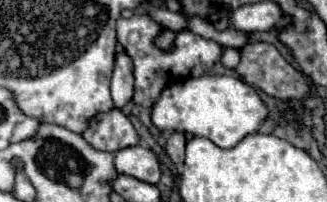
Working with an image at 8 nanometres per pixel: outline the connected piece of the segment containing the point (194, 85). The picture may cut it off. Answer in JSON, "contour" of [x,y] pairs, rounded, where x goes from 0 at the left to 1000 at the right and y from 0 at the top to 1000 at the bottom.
{"contour":[[[615,376],[529,406],[468,515],[462,604],[492,653],[560,653],[639,683],[670,733],[713,733],[755,663],[774,663],[810,594],[817,535],[792,465],[713,376]]]}

